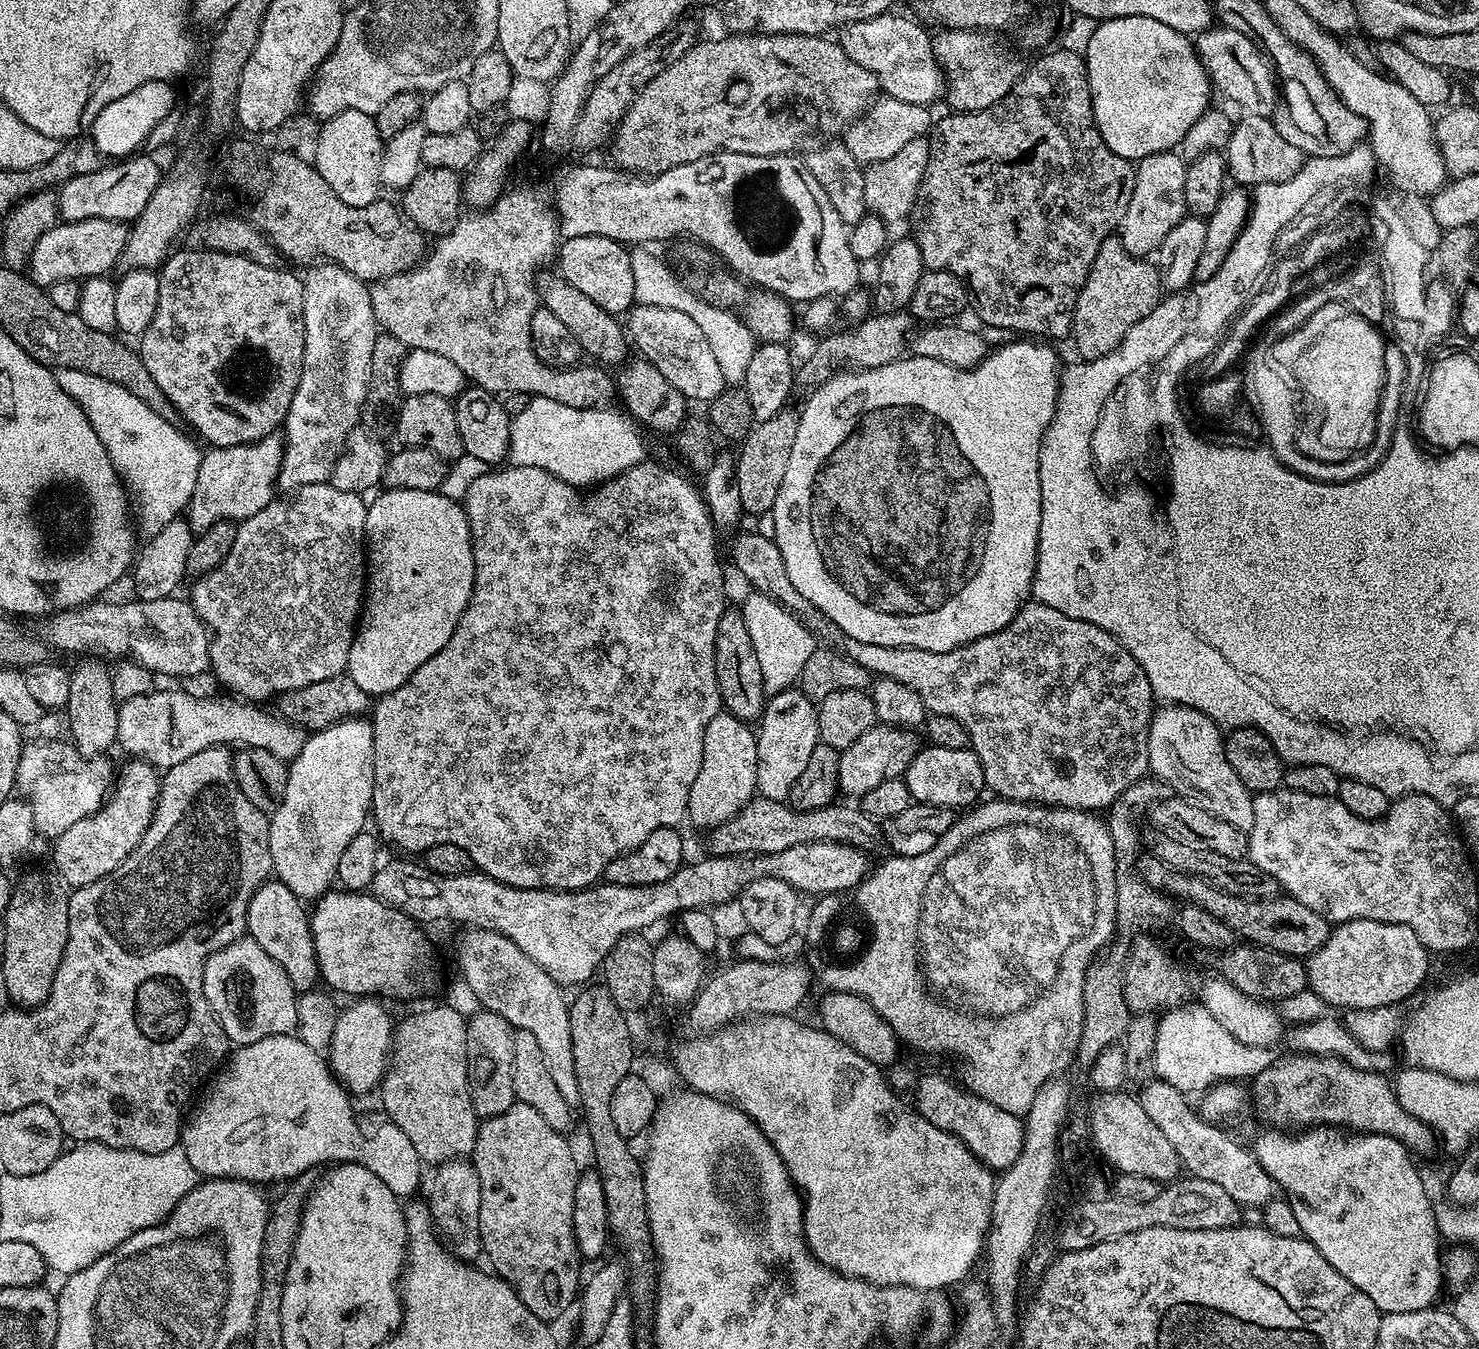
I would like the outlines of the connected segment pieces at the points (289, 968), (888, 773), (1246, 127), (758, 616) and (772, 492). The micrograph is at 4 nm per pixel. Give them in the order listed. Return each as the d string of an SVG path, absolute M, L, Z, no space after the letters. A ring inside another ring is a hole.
M268 879L254 898L250 898L246 932L266 954L270 954L270 958L274 958L274 962L278 962L278 966L282 966L282 970L286 970L286 978L290 978L297 993L311 992L321 983L309 909L282 881Z
M877 724L862 734L857 742L840 752L838 766L838 789L853 798L866 795L874 786L887 780L899 780L910 766L917 752L922 747L922 740L913 729L892 728L888 724Z
M1241 115L1241 120L1237 119L1232 126L1230 142L1226 149L1226 159L1228 161L1227 175L1232 176L1237 185L1255 186L1258 184L1281 184L1306 163L1306 157L1294 142L1286 142L1282 134L1277 130L1275 123L1267 116Z
M755 590L745 598L744 604L741 603L740 609L757 655L765 693L771 696L789 689L799 679L806 659L818 646L813 633L777 601Z
M785 408L774 418L757 421L739 445L740 452L737 451L735 457L736 485L747 515L767 515L778 496L778 489L782 484L783 475L786 474L790 450L797 434L798 416L794 410L790 410Z

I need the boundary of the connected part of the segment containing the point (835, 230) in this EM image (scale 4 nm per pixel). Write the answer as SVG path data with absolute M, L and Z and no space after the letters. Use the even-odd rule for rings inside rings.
M798 163L798 170L800 182L808 188L806 206L804 204L794 206L794 190L780 188L776 170L758 170L758 172L744 176L734 186L734 190L732 190L732 222L736 224L736 230L742 236L744 244L752 252L756 252L758 256L772 256L772 254L784 250L788 244L794 244L794 236L802 224L802 216L800 216L798 208L810 208L810 196L812 196L814 208L818 210L818 230L812 240L814 262L816 262L818 276L822 276L822 280L826 284L826 274L834 276L836 272L840 272L840 258L846 258L846 246L850 246L848 241L849 225L844 224L842 218L838 218L838 214L830 206L830 198L826 198L822 186L818 186L814 174L810 174L807 163Z

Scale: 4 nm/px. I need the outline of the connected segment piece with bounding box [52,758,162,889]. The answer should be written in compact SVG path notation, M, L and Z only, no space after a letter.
M132 758L129 761L124 773L115 777L114 791L105 799L101 808L74 822L70 830L55 837L53 844L56 845L52 848L52 864L57 872L55 875L65 885L72 884L73 889L86 886L90 882L98 882L98 878L110 874L110 870L118 867L128 857L130 850L134 850L146 826L150 826L160 797L162 776L146 760Z

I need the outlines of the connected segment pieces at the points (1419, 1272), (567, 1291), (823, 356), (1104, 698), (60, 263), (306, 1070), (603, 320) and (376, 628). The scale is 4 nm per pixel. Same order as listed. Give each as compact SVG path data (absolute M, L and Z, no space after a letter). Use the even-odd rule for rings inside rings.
M1313 1126L1297 1131L1295 1134L1289 1134L1284 1130L1264 1131L1268 1132L1262 1133L1257 1138L1256 1145L1254 1145L1256 1161L1263 1166L1266 1174L1270 1174L1270 1178L1276 1184L1277 1189L1283 1193L1288 1204L1294 1210L1294 1214L1298 1218L1300 1236L1309 1240L1322 1254L1322 1258L1326 1258L1326 1262L1330 1262L1330 1266L1334 1266L1334 1270L1338 1270L1338 1274L1342 1274L1342 1278L1346 1278L1346 1282L1358 1286L1358 1290L1362 1290L1362 1294L1366 1294L1366 1298L1370 1298L1370 1302L1374 1302L1374 1306L1381 1314L1385 1312L1406 1314L1407 1312L1417 1312L1433 1307L1437 1303L1436 1299L1440 1296L1440 1287L1443 1286L1444 1280L1446 1284L1446 1272L1444 1276L1444 1268L1440 1265L1442 1237L1440 1231L1436 1228L1434 1200L1428 1197L1428 1188L1424 1185L1419 1170L1416 1169L1415 1162L1417 1163L1417 1161L1410 1155L1407 1146L1394 1138L1385 1136L1383 1132L1353 1134L1347 1130L1331 1126Z
M517 1102L510 1106L510 1110L506 1110L497 1116L489 1116L480 1124L480 1129L476 1135L476 1145L470 1157L470 1163L475 1166L478 1174L478 1186L482 1190L482 1198L480 1199L480 1246L483 1255L485 1257L488 1255L489 1262L496 1267L493 1268L495 1275L507 1282L518 1294L521 1302L545 1322L553 1322L552 1320L558 1319L571 1304L573 1307L582 1288L582 1275L580 1276L582 1257L574 1242L574 1186L576 1185L578 1167L576 1168L576 1160L572 1157L571 1146L564 1139L566 1139L565 1133L554 1131L533 1108Z
M907 310L903 312L881 312L879 314L869 315L867 318L859 321L859 323L852 327L854 329L850 332L833 331L831 334L817 339L815 341L817 344L813 346L812 353L810 353L801 364L799 361L798 367L795 369L795 383L799 385L799 387L801 384L802 387L808 388L807 390L815 390L841 370L877 368L878 366L886 366L890 362L901 359L901 357L905 355L906 349L909 347L910 337L914 332L912 324L914 325L914 317L912 313Z
M1025 602L1018 610L1016 617L1002 630L998 630L994 634L986 634L974 642L945 652L918 650L910 646L901 648L874 646L873 643L859 642L858 639L847 639L846 646L844 648L846 655L852 661L858 662L868 672L877 677L885 676L894 682L902 682L902 686L910 686L910 690L914 690L918 694L918 698L922 700L929 713L946 714L947 717L962 722L968 735L968 743L975 752L978 762L982 762L987 791L997 797L1006 800L1035 802L1054 808L1107 810L1119 798L1122 790L1130 790L1130 786L1134 786L1134 782L1149 775L1148 731L1152 725L1154 697L1142 666L1138 666L1138 662L1134 662L1130 650L1126 650L1115 638L1106 634L1106 630L1102 630L1090 622L1082 622L1078 618L1066 618L1066 614L1062 614L1062 610L1054 610L1054 606Z
M90 218L77 224L58 222L46 234L42 234L42 238L38 238L38 246L34 246L28 260L27 275L37 287L46 290L59 280L83 282L89 276L111 273L111 268L115 269L120 263L125 235L125 225L118 220Z
M295 1034L271 1036L258 1042L241 1044L225 1059L222 1067L211 1077L212 1085L196 1113L187 1117L183 1125L179 1147L184 1149L190 1166L201 1177L213 1180L248 1180L251 1184L268 1186L271 1180L287 1182L304 1172L319 1169L319 1164L332 1166L337 1162L366 1166L395 1196L407 1198L420 1184L422 1161L414 1150L410 1138L393 1135L392 1148L384 1148L380 1157L372 1156L372 1144L364 1137L356 1112L352 1109L353 1097L336 1079L323 1055L315 1052Z
M553 274L545 280L543 277L538 284L538 300L543 307L550 310L550 314L557 316L570 329L570 334L574 334L574 338L578 338L578 346L585 357L604 366L620 366L629 359L630 340L621 321L619 324L616 321L619 319L613 313L602 310L602 306L597 306L586 294L580 293L575 286L570 286L570 282L566 282L563 276Z
M390 488L381 493L376 501L368 504L366 514L366 595L346 669L346 675L354 678L369 698L379 698L398 690L422 662L446 646L470 602L476 581L472 535L463 503L444 497L439 490L423 492Z

